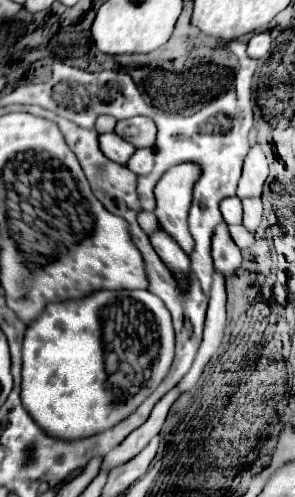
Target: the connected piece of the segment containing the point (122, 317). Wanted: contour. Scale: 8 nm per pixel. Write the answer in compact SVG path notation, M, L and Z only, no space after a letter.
M94 291L78 301L50 303L26 327L22 341L22 403L54 437L82 439L102 433L128 417L164 379L174 359L172 319L162 299L150 291Z

